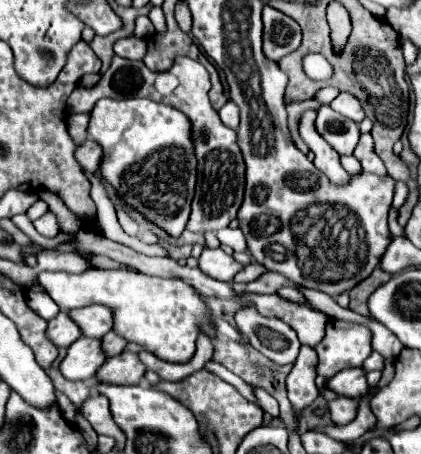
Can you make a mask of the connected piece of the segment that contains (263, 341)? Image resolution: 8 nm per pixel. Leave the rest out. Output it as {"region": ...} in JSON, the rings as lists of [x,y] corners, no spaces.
{"region":[[[252,303],[242,305],[234,313],[234,321],[250,345],[274,363],[286,365],[296,361],[300,341],[296,337],[296,331],[284,321],[258,313]]]}

